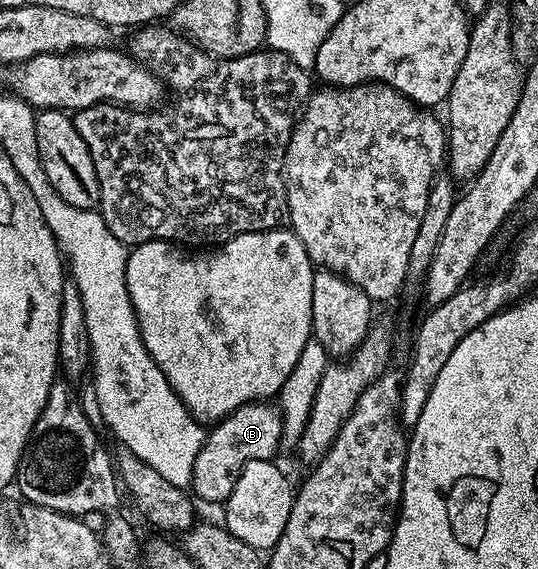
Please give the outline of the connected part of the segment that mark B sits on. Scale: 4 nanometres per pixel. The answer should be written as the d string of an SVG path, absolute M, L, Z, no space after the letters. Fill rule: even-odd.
M253 401L250 405L240 405L234 413L221 418L206 432L193 468L191 489L196 500L225 502L231 491L235 491L235 483L239 483L243 467L247 467L249 461L274 460L278 456L277 448L282 448L282 445L281 414L276 404Z

